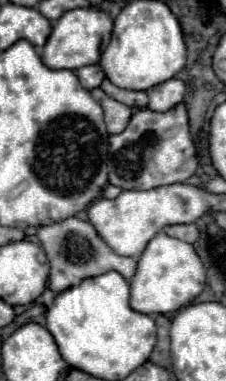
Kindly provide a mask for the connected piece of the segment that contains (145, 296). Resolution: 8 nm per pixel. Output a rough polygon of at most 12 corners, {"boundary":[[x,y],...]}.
{"boundary":[[158,233],[140,255],[130,307],[178,311],[202,293],[194,247]]}

